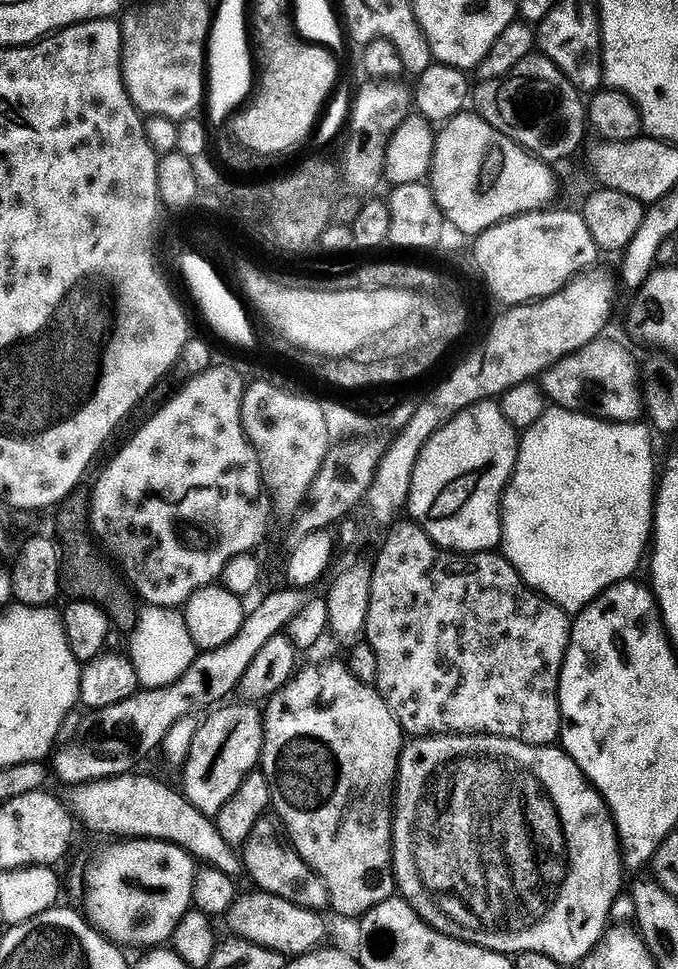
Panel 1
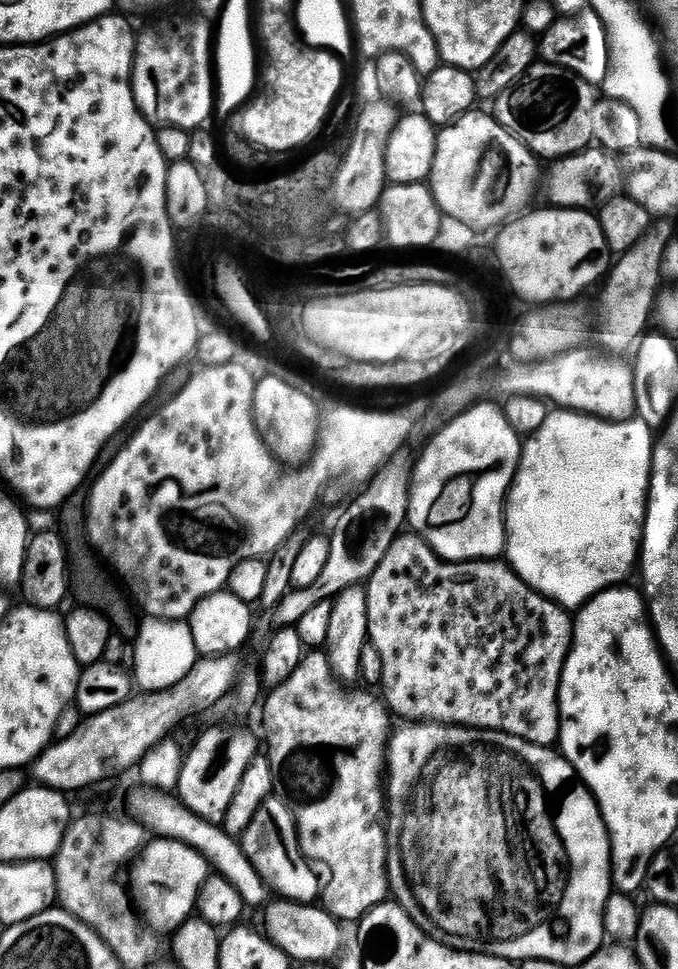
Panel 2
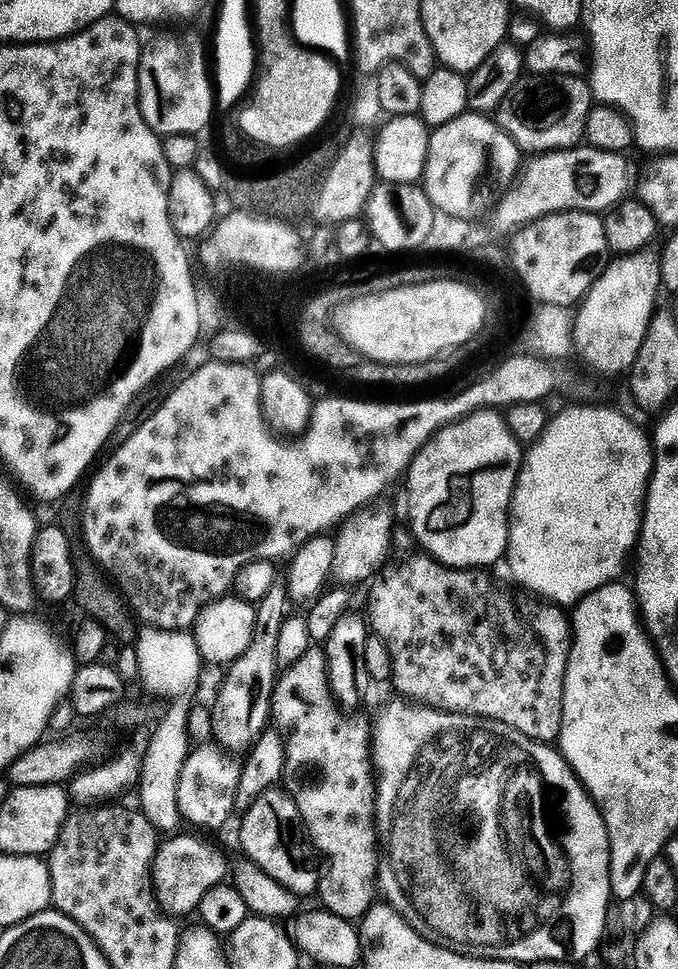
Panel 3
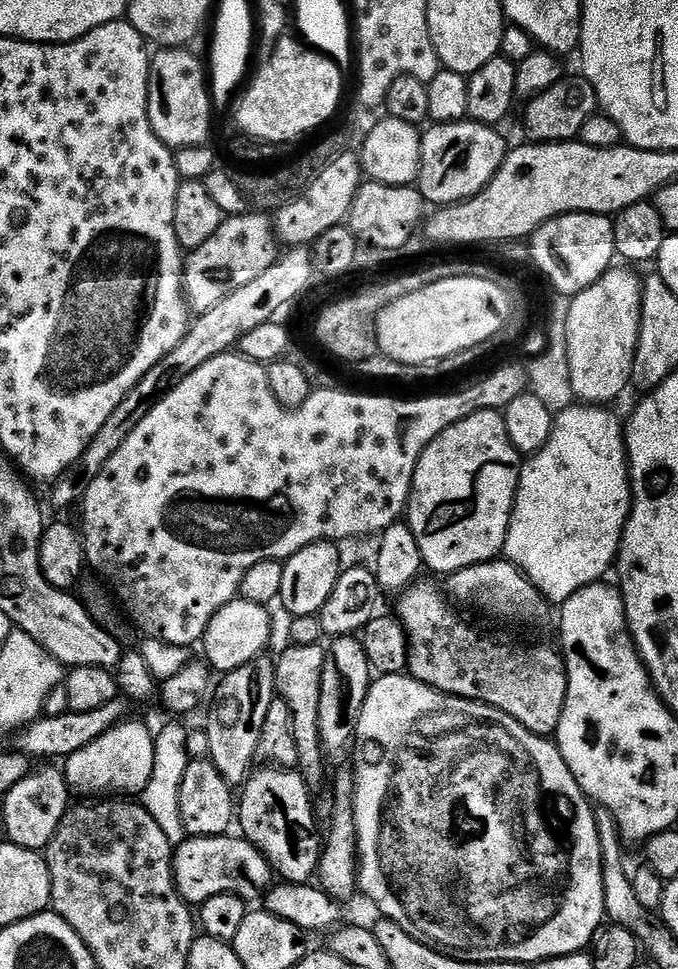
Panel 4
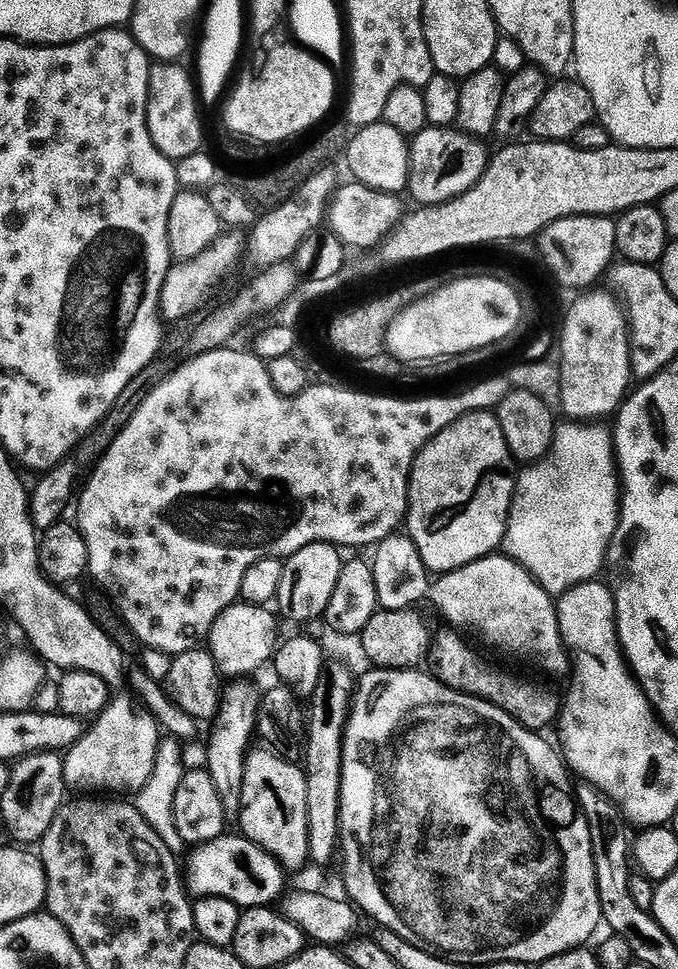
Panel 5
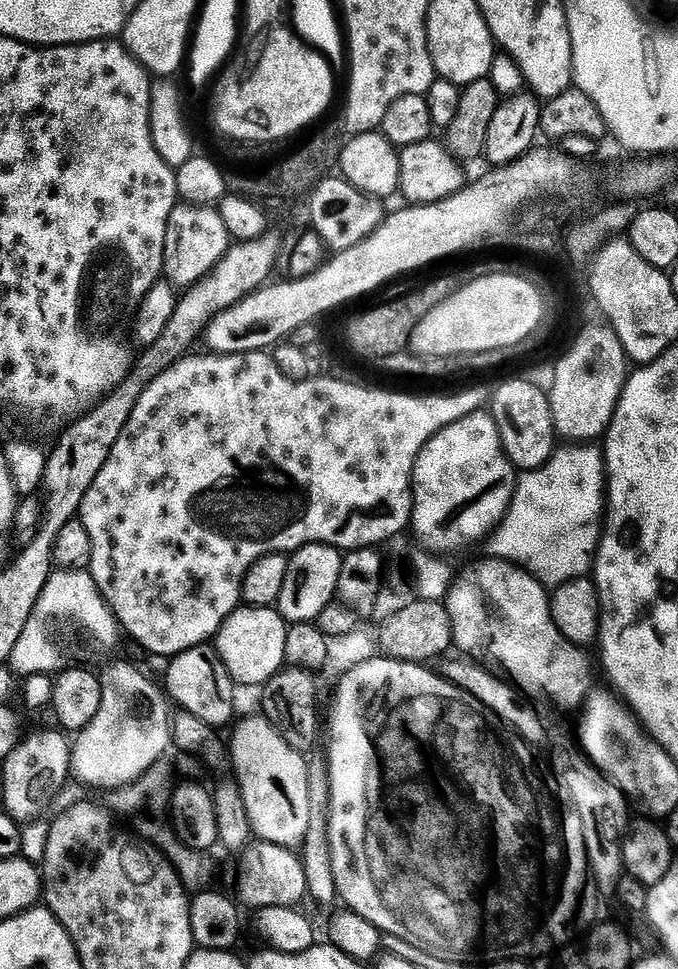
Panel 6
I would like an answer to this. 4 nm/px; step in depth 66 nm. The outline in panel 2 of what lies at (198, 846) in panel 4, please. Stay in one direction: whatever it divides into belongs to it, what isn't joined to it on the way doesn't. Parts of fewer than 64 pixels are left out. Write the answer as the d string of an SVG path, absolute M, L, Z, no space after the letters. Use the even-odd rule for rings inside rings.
M156 838L145 843L133 870L130 890L147 923L157 930L175 930L196 912L196 899L208 881L210 863L201 852L182 842Z

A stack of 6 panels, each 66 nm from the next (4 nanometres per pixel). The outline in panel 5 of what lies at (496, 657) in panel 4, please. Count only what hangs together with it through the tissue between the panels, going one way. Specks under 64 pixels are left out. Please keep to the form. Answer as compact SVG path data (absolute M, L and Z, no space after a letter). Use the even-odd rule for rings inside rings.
M456 630L435 633L431 641L431 648L427 652L427 663L432 663L430 672L439 683L453 688L457 692L464 692L470 698L477 696L477 701L496 705L504 712L509 712L523 728L545 730L557 723L562 707L561 693L554 689L539 684L536 680L527 680L524 676L511 676L492 664L487 664L470 645L465 637ZM464 639L464 640L463 640ZM436 675L436 676L435 676Z

